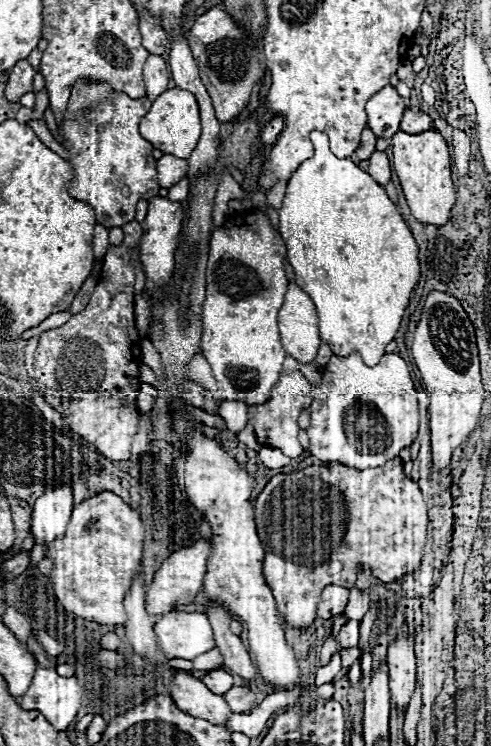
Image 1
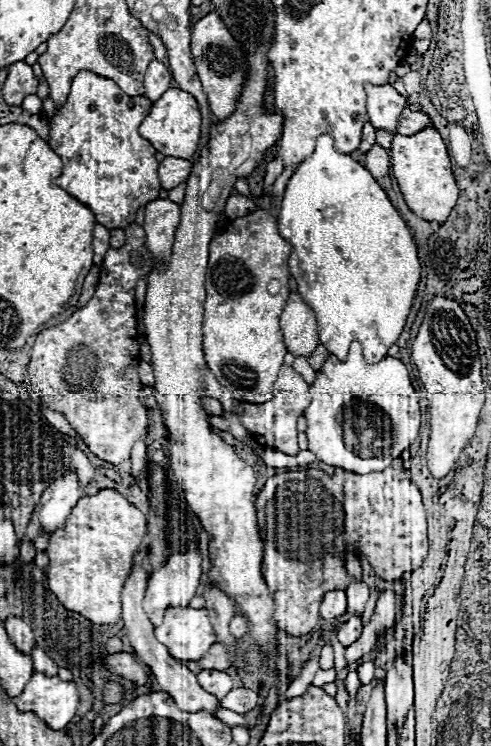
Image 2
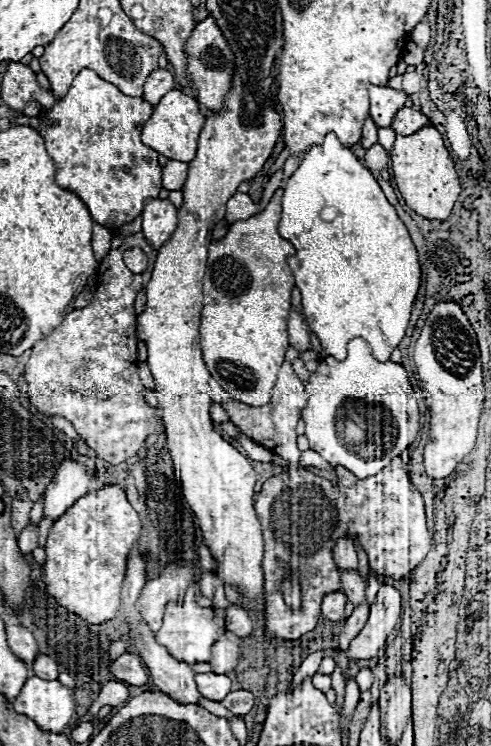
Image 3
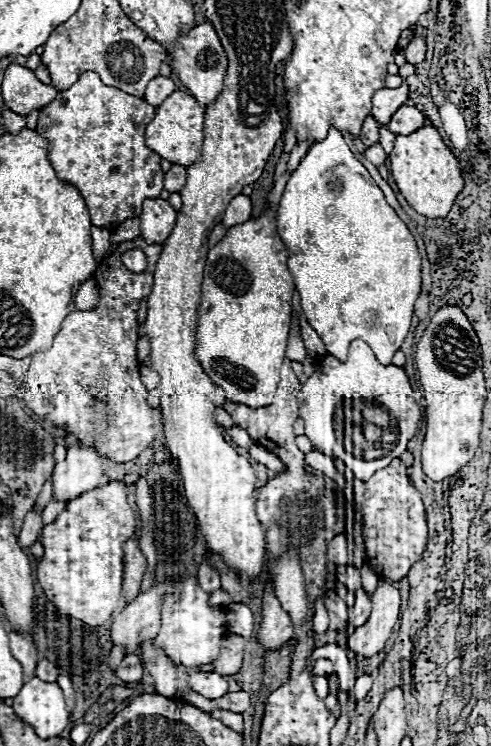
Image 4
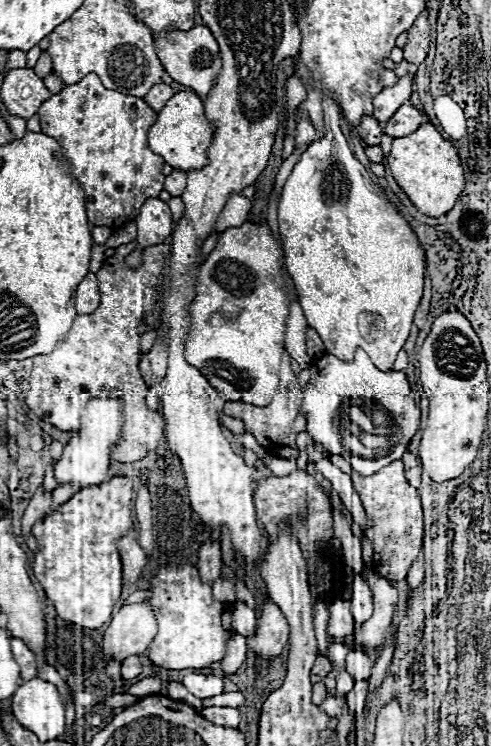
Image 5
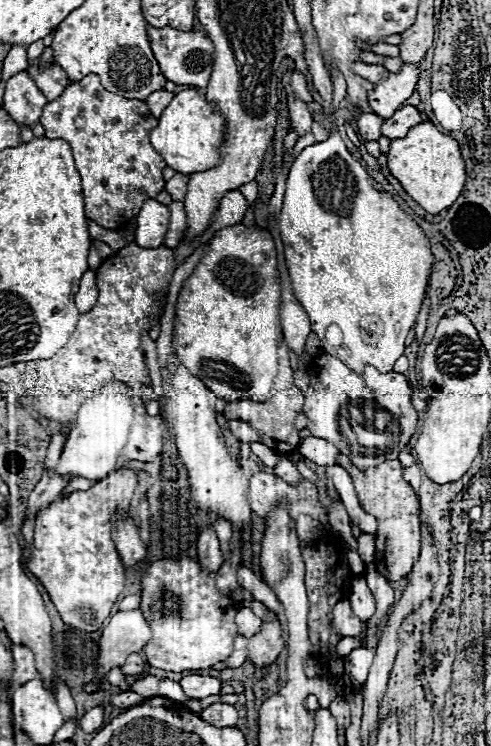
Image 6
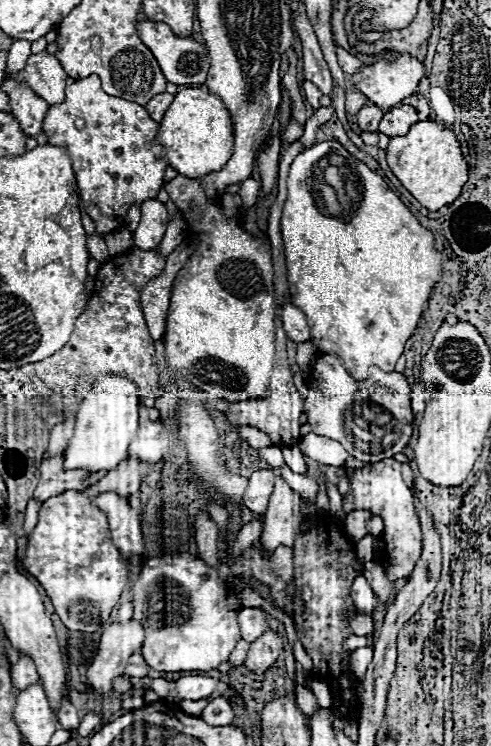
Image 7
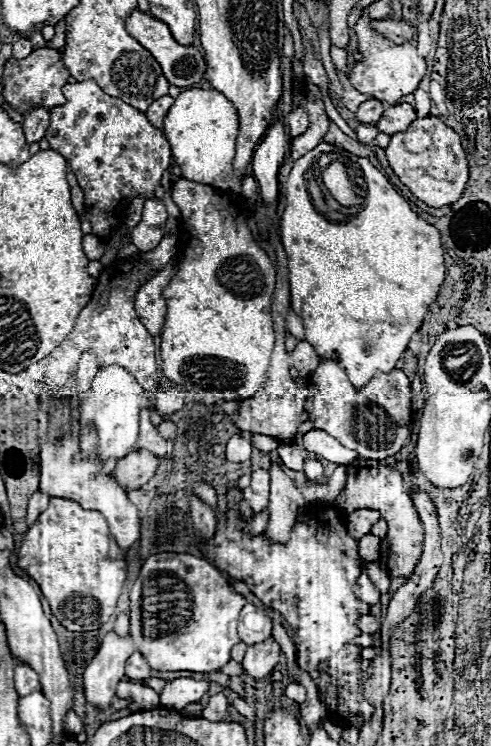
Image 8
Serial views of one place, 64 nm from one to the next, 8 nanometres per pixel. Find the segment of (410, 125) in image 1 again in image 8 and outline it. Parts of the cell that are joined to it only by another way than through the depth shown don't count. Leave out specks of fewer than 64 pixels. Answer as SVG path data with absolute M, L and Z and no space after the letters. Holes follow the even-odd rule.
M394 104L384 110L376 128L378 128L378 132L390 136L390 134L406 130L410 126L410 122L414 122L414 118L416 118L416 112L410 104Z

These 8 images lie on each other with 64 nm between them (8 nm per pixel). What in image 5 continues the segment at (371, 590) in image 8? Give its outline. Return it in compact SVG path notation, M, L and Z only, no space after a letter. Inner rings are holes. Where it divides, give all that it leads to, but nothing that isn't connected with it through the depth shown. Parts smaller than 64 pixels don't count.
M362 576L352 582L352 616L356 622L366 622L372 614L372 592Z

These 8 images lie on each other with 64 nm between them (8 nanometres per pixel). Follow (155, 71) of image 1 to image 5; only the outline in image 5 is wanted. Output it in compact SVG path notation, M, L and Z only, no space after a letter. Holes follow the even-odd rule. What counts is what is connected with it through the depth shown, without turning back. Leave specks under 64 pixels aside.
M158 84L158 86L152 86L152 90L144 96L144 102L146 102L154 112L158 112L158 110L162 110L162 106L164 106L172 96L174 96L174 90L172 90L170 86Z

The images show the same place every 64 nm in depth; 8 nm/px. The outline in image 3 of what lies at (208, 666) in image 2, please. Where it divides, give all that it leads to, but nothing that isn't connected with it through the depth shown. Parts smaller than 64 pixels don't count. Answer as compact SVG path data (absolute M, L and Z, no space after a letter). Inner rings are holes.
M226 632L214 646L212 646L212 658L210 658L210 666L216 674L228 674L232 672L238 662L240 662L240 644L242 640L232 634Z

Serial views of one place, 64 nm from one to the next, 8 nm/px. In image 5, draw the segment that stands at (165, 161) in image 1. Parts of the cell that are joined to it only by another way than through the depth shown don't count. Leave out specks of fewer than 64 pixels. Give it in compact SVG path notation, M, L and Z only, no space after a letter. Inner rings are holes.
M172 170L172 174L166 176L164 190L170 192L172 196L180 196L184 188L186 188L186 172L182 172L182 170Z

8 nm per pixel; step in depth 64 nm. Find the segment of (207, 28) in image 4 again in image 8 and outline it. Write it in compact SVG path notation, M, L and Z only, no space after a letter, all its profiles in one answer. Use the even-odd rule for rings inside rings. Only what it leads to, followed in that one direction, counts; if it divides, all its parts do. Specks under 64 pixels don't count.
M136 8L136 10L128 16L128 20L126 20L126 32L128 32L134 40L138 40L146 50L152 52L152 56L160 62L160 66L162 66L162 70L164 70L164 76L168 78L170 84L184 88L184 86L198 84L198 82L204 78L204 74L206 74L206 62L204 62L202 52L196 50L194 46L180 46L180 44L172 38L172 34L170 34L170 30L168 30L168 26L166 26L164 22L160 22L160 20L152 18L150 14L140 12L140 10Z

